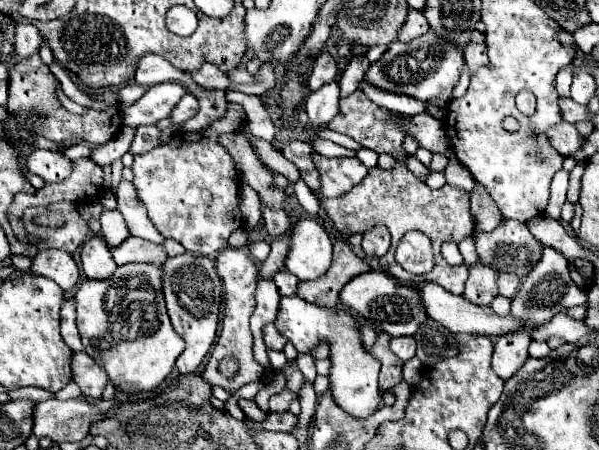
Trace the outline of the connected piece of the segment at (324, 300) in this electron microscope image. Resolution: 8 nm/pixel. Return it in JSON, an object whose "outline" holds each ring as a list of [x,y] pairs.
{"outline":[[[337,241],[333,245],[333,263],[329,271],[315,281],[299,281],[297,297],[307,303],[321,307],[337,307],[339,293],[355,275],[371,271],[371,265],[363,263],[357,255],[353,255],[347,241]]]}

